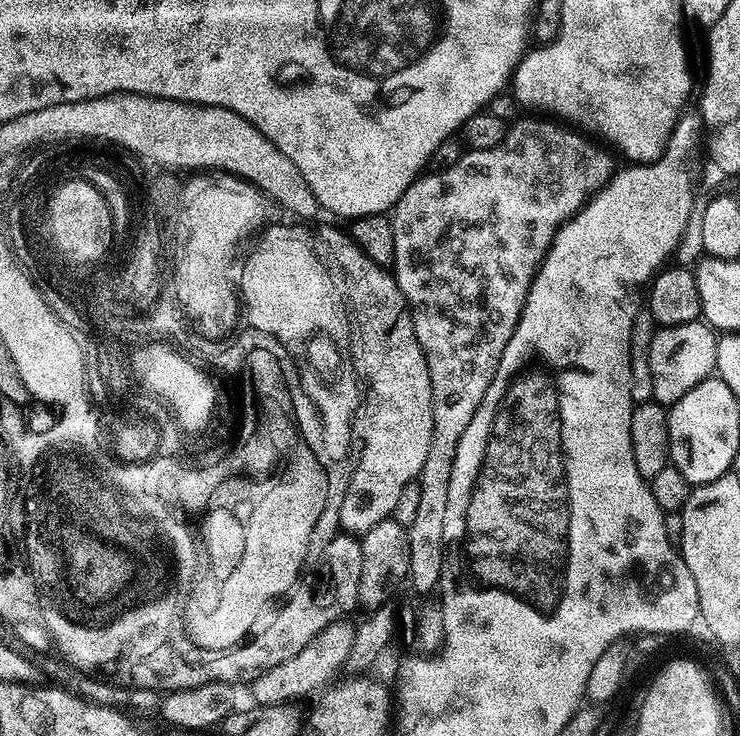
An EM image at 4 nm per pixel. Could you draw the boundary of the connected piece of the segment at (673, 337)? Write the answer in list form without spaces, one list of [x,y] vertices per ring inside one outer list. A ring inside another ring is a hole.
[[[700,320],[686,322],[682,326],[657,327],[650,342],[650,374],[652,375],[652,400],[657,404],[676,404],[698,382],[707,380],[716,370],[716,342],[713,329]]]

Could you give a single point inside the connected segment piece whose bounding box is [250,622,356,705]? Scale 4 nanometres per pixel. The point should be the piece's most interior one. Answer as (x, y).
(318, 662)

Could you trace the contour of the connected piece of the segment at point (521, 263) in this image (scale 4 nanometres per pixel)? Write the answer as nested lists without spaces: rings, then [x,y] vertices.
[[[548,118],[540,119],[544,120],[520,120],[516,125],[513,123],[504,135],[504,141],[498,146],[494,146],[490,150],[465,151],[460,160],[454,162],[454,166],[431,174],[432,176],[428,176],[429,174],[421,175],[420,179],[416,180],[406,190],[406,194],[402,194],[402,198],[390,213],[390,219],[394,226],[394,258],[391,267],[394,269],[396,285],[402,290],[404,301],[408,303],[408,308],[412,311],[414,334],[422,346],[422,354],[426,358],[426,366],[430,370],[430,386],[432,387],[434,430],[430,438],[430,454],[426,454],[426,462],[422,462],[422,470],[418,477],[420,489],[418,490],[418,510],[414,514],[414,522],[406,525],[410,538],[408,580],[420,598],[431,597],[440,587],[442,566],[444,565],[444,549],[446,547],[444,543],[446,498],[450,498],[450,474],[454,474],[454,454],[458,450],[458,442],[462,442],[462,434],[466,434],[466,426],[470,426],[470,418],[474,418],[474,410],[478,410],[478,406],[482,406],[482,398],[486,398],[486,390],[498,370],[498,362],[506,350],[506,342],[510,342],[510,338],[514,334],[514,326],[524,309],[526,294],[532,285],[532,279],[536,276],[536,271],[540,268],[544,255],[548,253],[548,247],[552,244],[557,229],[569,217],[576,215],[585,202],[608,183],[614,172],[614,167],[612,168],[613,153],[611,151],[605,150],[599,143],[596,143],[597,145],[591,144],[588,141],[591,139],[587,135],[581,134],[563,123],[553,122]]]

